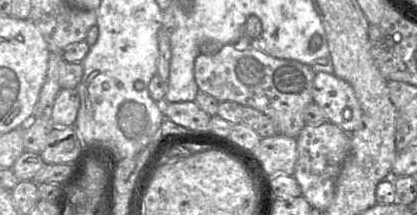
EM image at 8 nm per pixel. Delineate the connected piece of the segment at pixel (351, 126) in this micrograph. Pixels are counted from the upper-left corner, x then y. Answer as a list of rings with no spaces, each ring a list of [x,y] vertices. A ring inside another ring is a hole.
[[[317,72],[312,84],[313,102],[325,112],[329,122],[347,133],[363,126],[363,113],[349,83],[334,74]]]

